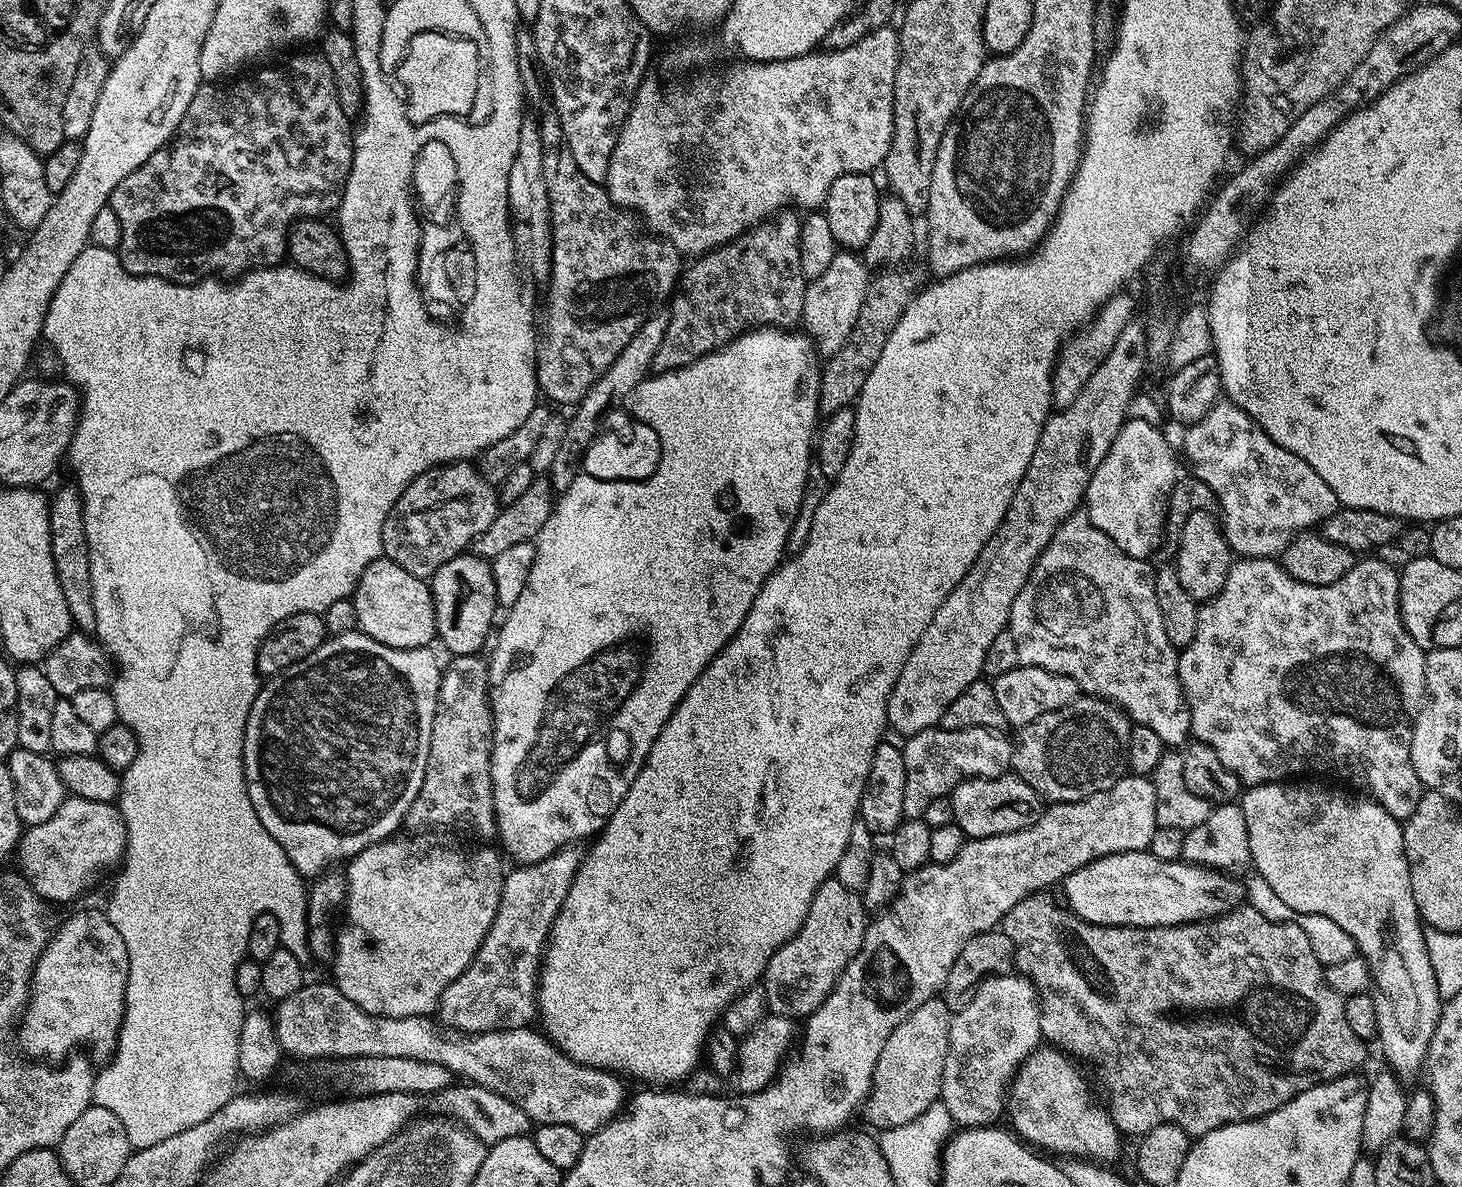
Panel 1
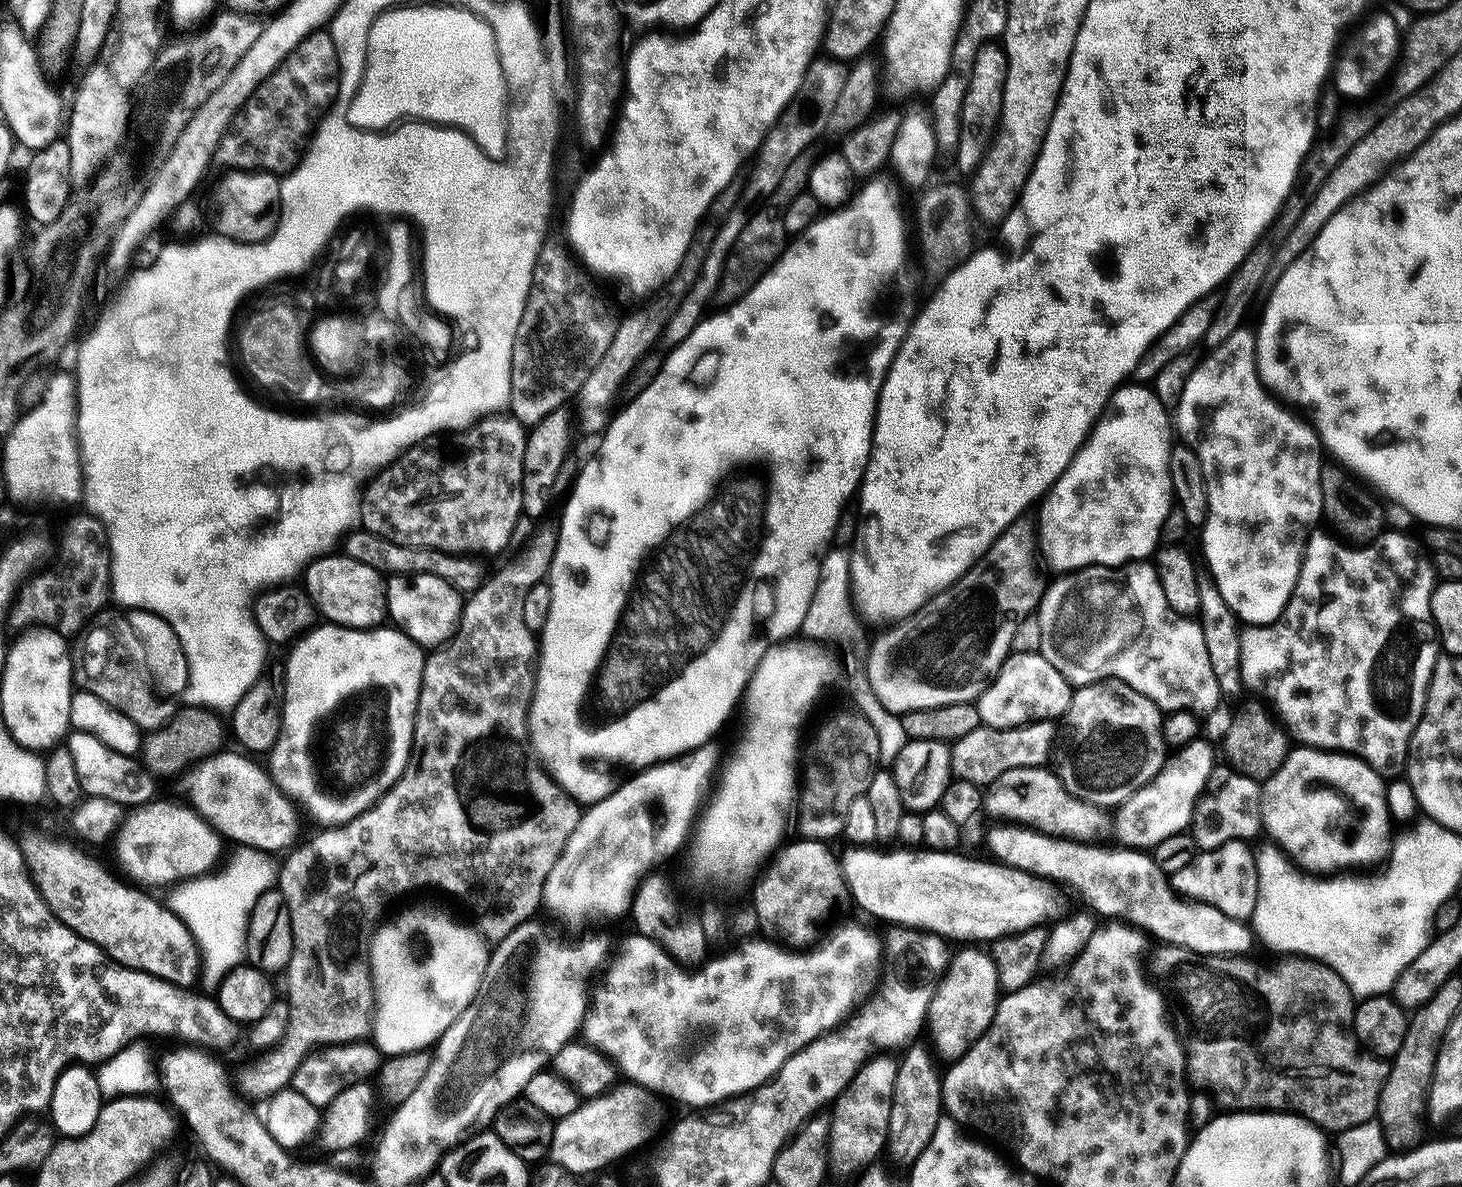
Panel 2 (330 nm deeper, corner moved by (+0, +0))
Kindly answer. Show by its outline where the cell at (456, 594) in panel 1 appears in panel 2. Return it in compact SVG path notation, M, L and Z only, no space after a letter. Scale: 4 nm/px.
M417 572L415 576L388 576L384 589L386 616L395 627L425 650L445 644L460 627L461 593L434 574Z

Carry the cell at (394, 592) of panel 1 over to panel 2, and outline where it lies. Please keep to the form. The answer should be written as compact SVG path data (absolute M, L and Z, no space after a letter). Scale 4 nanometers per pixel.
M321 554L302 573L302 587L325 621L342 628L375 628L386 620L384 607L385 577L362 562L343 554Z

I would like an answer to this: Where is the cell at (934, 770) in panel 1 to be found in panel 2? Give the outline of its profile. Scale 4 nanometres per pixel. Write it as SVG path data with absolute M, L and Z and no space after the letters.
M1035 720L1032 724L1023 724L1017 728L981 726L970 730L966 738L958 738L951 745L953 777L987 786L1002 778L1006 770L1018 770L1022 766L1045 767L1049 763L1052 743L1056 740L1056 726L1051 720Z

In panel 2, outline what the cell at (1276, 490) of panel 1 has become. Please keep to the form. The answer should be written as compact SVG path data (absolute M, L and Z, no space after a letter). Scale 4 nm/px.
M1241 326L1234 330L1226 342L1206 356L1197 363L1186 382L1186 390L1182 390L1182 398L1174 406L1174 428L1179 439L1194 450L1206 482L1208 513L1200 540L1204 543L1207 575L1238 621L1248 626L1273 624L1280 618L1298 582L1308 533L1322 520L1322 445L1311 423L1281 403L1260 380L1256 365L1256 332L1253 329Z

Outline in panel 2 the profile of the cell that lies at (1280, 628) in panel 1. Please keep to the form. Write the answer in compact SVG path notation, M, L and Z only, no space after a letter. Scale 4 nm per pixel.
M1313 530L1308 533L1308 544L1304 548L1304 561L1300 567L1300 573L1298 574L1298 582L1294 586L1294 590L1290 594L1290 598L1286 602L1286 606L1282 610L1280 618L1274 621L1273 624L1261 624L1259 626L1248 626L1241 631L1241 678L1243 680L1243 687L1250 690L1253 688L1253 693L1260 694L1260 691L1264 691L1263 695L1271 702L1271 705L1274 707L1275 713L1279 716L1279 719L1283 722L1284 726L1287 728L1287 731L1290 733L1291 739L1293 741L1299 742L1301 745L1310 747L1310 748L1322 748L1325 752L1343 752L1350 756L1359 756L1360 759L1367 762L1370 767L1375 770L1375 772L1381 774L1389 774L1396 767L1403 765L1405 763L1407 754L1408 754L1408 743L1410 738L1414 734L1414 730L1418 726L1418 722L1422 718L1424 713L1424 703L1428 697L1428 687L1432 681L1432 671L1436 665L1438 657L1441 655L1442 649L1438 643L1438 637L1436 634L1436 624L1432 621L1432 611L1430 610L1430 602L1432 601L1432 592L1436 589L1438 583L1438 577L1434 567L1434 560L1431 555L1427 556L1424 553L1425 545L1419 544L1416 540L1411 540L1404 532L1392 532L1392 530L1386 530L1380 535L1379 538L1372 541L1371 544L1366 544L1363 546L1349 546L1343 539L1337 538L1331 531L1320 532L1321 530Z

